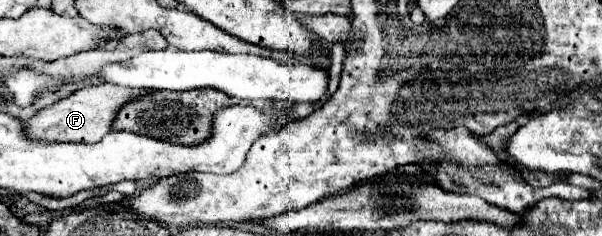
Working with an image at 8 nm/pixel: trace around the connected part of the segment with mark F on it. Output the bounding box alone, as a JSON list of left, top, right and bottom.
[26,85,148,143]

